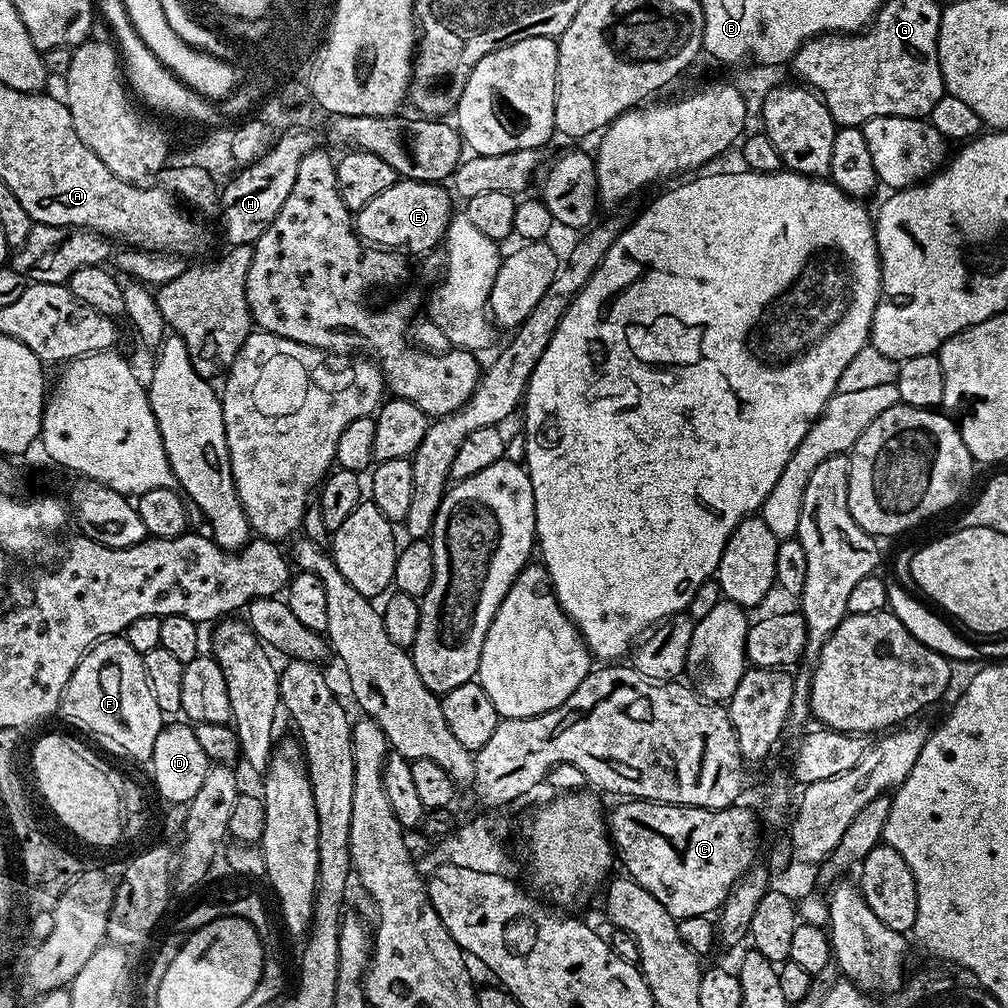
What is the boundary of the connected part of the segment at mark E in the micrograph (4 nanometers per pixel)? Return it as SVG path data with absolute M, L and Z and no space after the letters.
M397 179L396 184L390 186L390 190L382 190L382 194L370 198L370 202L366 202L366 206L362 206L362 210L355 213L356 234L369 245L385 250L427 254L443 241L444 232L454 213L451 199L453 197L443 183Z

